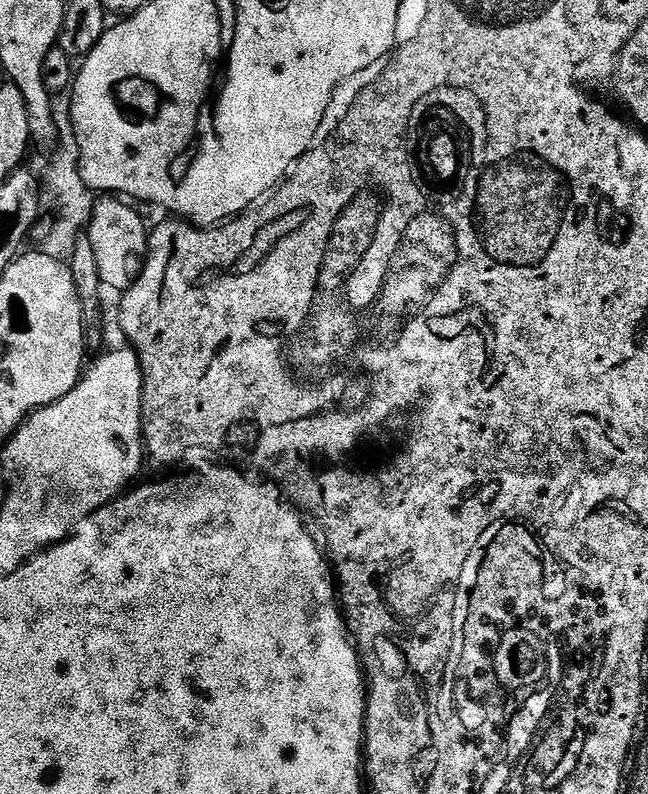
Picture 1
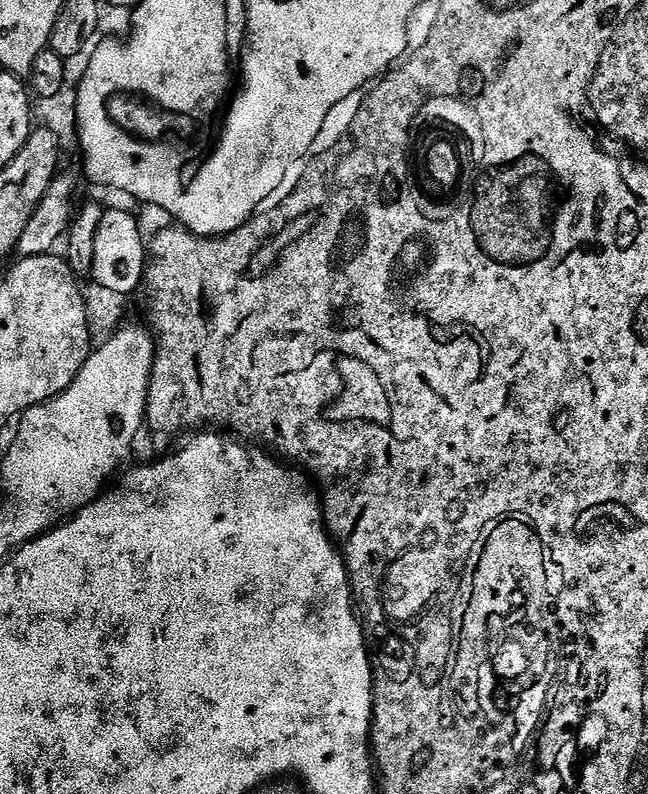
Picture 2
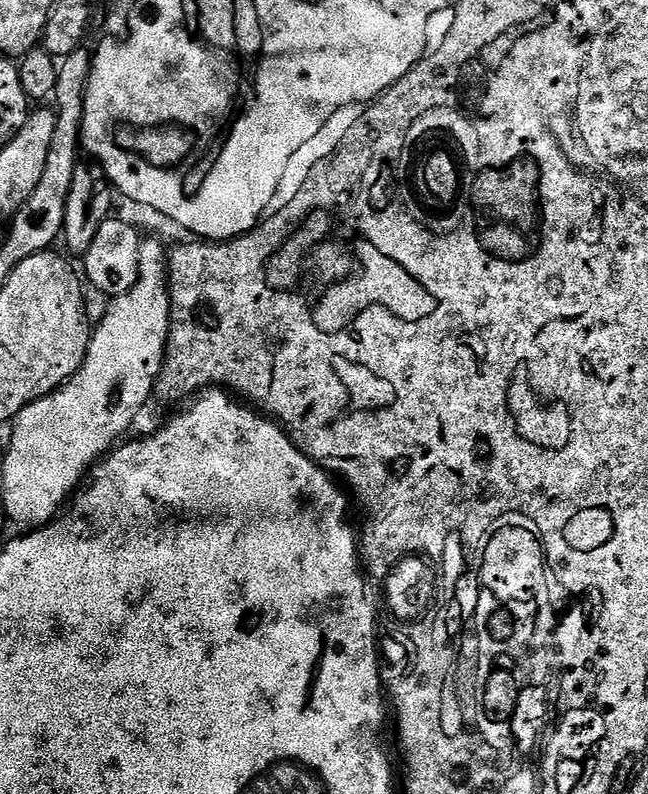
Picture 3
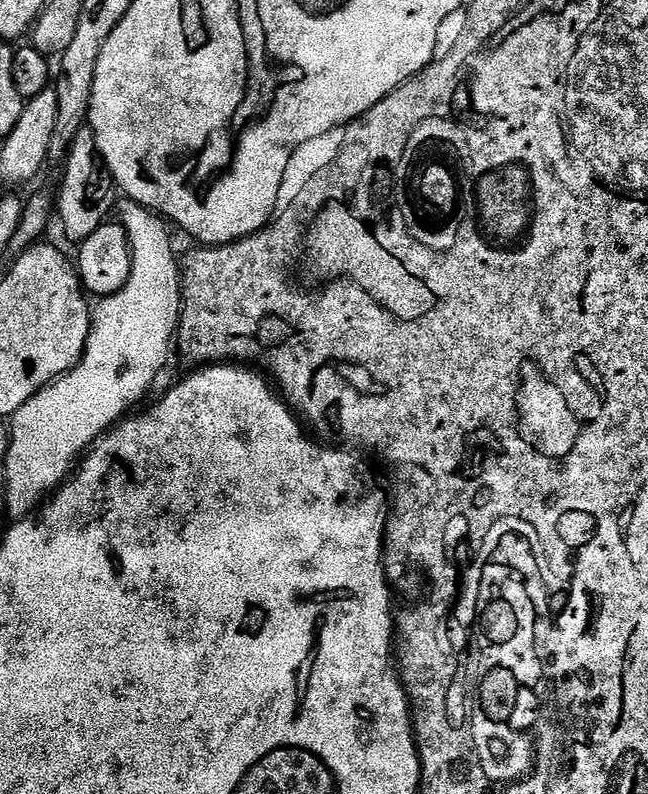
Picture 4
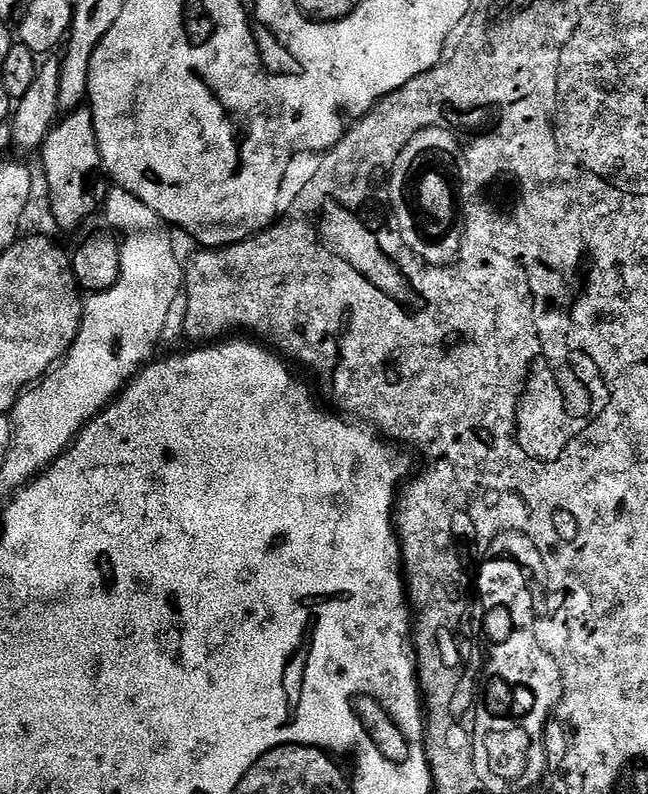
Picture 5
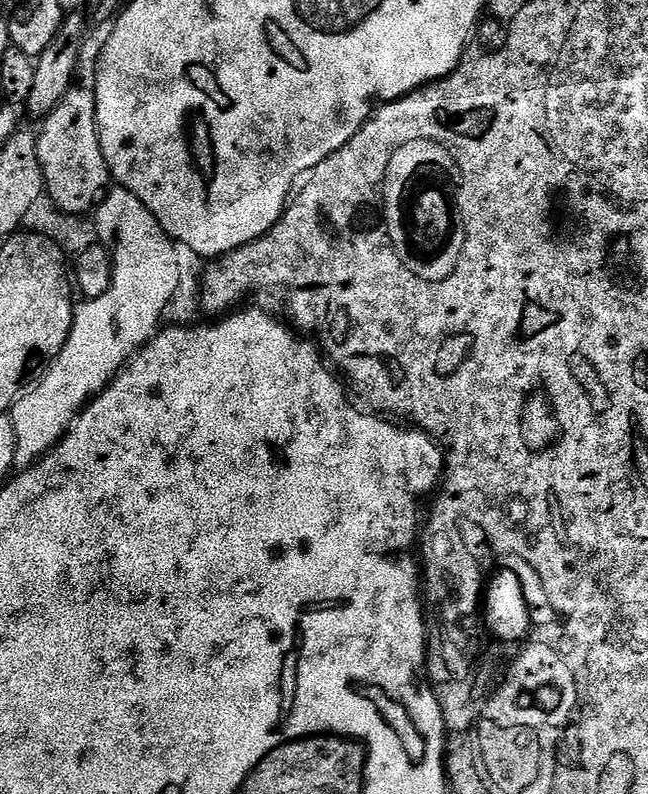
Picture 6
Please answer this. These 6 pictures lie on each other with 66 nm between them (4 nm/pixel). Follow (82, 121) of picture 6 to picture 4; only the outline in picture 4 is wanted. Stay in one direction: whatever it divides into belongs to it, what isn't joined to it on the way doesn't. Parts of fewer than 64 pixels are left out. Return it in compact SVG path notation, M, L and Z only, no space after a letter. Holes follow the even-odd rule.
M91 127L81 128L74 137L72 145L68 147L68 154L62 161L62 167L64 177L60 180L60 193L55 193L54 196L54 208L65 238L72 246L79 246L83 240L90 238L90 234L94 234L94 230L98 230L98 226L106 223L111 212L113 215L118 189L112 179L112 173L108 171L104 159L100 156Z

